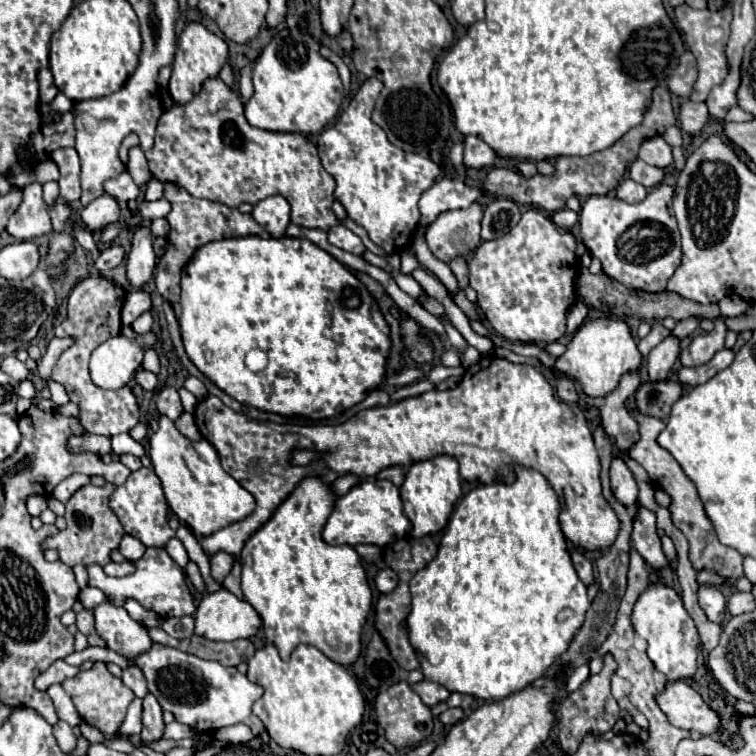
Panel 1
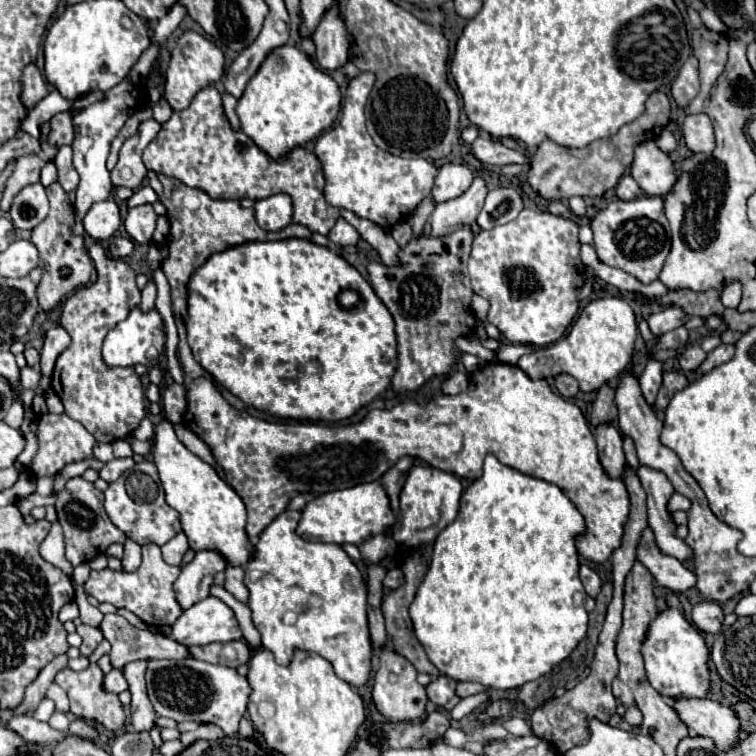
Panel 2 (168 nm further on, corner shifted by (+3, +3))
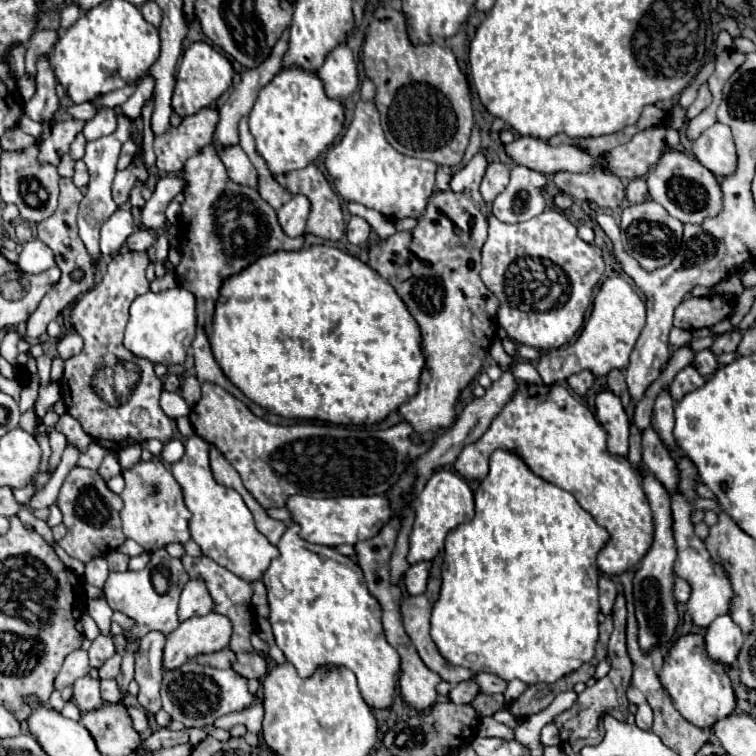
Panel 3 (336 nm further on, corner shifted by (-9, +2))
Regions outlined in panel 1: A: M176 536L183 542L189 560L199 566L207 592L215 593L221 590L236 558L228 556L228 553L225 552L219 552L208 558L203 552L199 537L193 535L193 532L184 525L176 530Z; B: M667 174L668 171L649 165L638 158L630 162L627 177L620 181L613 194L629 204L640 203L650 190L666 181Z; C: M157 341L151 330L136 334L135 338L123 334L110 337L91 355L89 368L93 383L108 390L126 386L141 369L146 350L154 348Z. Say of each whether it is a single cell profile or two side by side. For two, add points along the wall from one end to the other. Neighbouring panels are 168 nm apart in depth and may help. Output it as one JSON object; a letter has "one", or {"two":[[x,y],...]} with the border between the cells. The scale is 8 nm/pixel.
{"A":{"two":[[209,558],[209,573],[223,585]]},"B":{"two":[[627,177],[642,184],[649,190]]},"C":"one"}

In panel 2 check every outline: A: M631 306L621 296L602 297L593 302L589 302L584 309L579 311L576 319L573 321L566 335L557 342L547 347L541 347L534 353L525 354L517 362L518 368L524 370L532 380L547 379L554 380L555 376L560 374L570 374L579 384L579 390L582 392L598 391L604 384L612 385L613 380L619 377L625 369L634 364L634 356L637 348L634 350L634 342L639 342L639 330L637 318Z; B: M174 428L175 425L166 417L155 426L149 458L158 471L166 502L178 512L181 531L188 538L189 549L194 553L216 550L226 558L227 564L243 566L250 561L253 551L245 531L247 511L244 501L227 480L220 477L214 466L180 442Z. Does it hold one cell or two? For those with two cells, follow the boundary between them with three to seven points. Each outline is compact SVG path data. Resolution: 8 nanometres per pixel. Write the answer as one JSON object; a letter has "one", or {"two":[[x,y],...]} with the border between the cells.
{"A":"one","B":"one"}

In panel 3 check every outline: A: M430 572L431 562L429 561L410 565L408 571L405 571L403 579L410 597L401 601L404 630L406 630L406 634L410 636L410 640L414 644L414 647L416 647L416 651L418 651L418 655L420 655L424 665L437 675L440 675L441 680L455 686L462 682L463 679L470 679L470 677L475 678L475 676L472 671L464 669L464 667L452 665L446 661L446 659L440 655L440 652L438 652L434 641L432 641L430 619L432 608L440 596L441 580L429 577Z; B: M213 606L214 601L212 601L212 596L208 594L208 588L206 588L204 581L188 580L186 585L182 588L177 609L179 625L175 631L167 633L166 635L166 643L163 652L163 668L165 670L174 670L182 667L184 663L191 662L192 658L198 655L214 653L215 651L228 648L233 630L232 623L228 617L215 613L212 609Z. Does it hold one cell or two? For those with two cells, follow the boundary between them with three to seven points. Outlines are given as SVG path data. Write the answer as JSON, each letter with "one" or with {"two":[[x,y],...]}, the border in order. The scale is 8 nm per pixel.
{"A":{"two":[[430,577],[426,582],[424,592],[410,596]]},"B":{"two":[[212,611],[199,616],[185,618],[179,622]]}}

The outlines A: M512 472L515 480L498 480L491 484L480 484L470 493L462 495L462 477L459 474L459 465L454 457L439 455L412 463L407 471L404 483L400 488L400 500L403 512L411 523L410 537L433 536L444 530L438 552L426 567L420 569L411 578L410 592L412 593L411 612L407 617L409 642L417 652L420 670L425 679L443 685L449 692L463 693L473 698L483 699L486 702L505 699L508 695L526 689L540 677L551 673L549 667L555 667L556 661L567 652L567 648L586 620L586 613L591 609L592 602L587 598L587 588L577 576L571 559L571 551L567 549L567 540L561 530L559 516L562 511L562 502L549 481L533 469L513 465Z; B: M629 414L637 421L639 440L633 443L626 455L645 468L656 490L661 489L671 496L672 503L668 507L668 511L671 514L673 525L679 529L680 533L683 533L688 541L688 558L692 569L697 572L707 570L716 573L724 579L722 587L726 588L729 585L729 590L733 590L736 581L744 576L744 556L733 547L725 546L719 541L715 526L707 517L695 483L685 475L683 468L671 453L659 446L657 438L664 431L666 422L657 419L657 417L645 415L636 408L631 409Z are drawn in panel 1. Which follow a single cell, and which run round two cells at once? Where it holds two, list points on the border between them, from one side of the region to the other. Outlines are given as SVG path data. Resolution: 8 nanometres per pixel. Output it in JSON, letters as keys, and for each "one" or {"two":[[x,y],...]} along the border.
{"A":{"two":[[463,495],[455,503],[444,529]]},"B":"one"}

